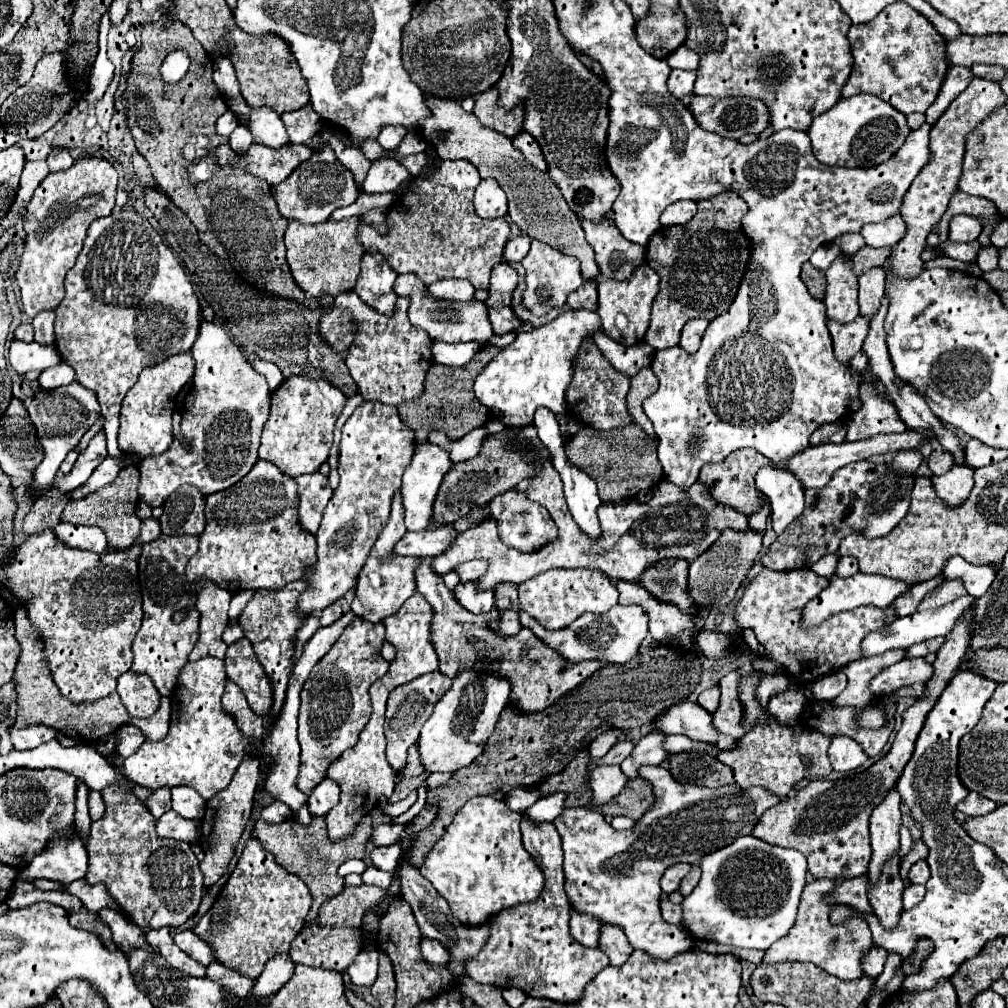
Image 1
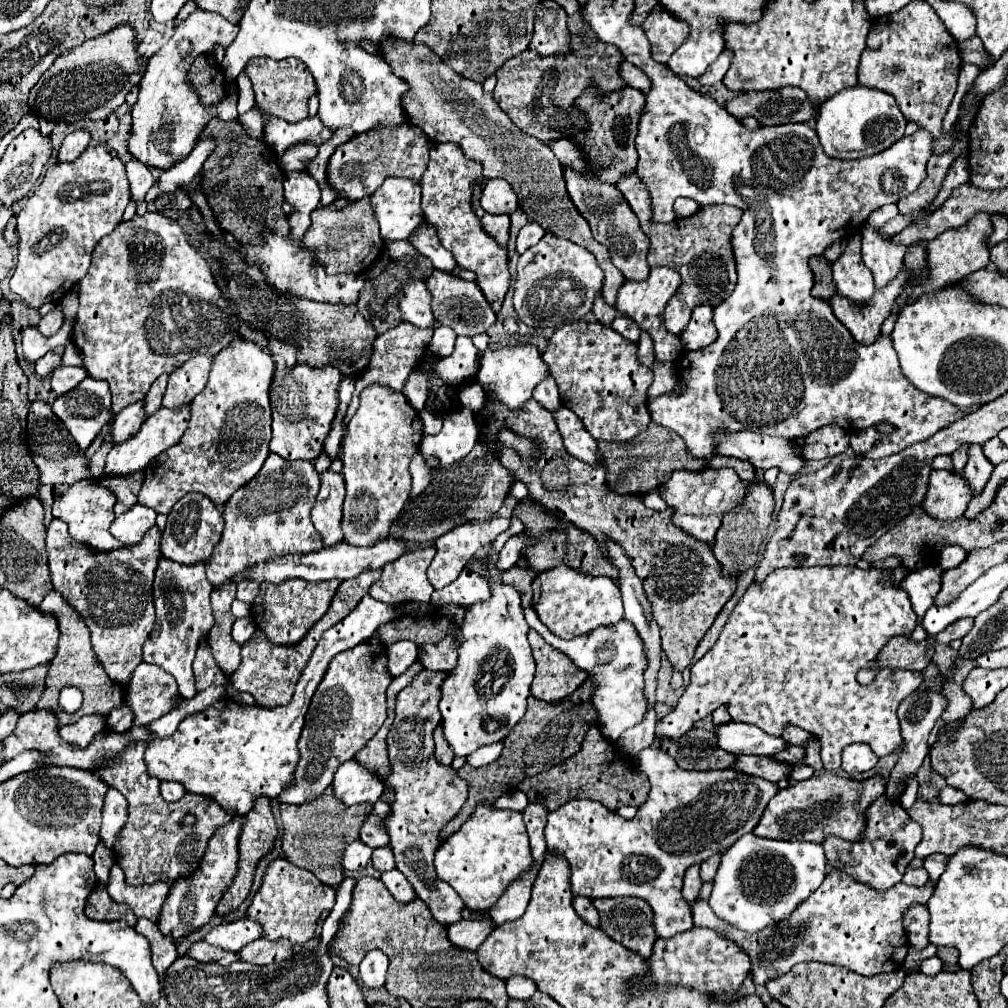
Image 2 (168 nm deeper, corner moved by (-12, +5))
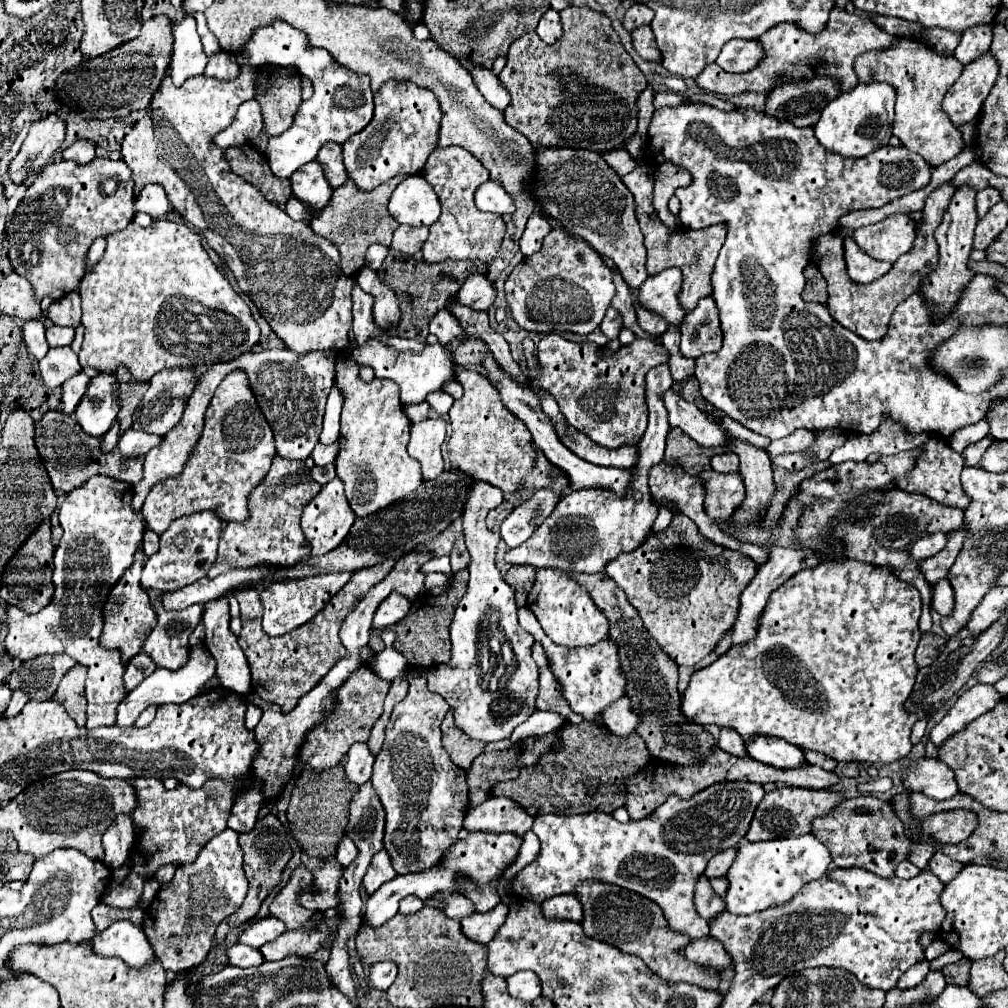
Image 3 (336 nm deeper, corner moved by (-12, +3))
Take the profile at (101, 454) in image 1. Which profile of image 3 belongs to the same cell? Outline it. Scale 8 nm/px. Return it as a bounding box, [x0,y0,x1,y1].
[134,367,198,437]

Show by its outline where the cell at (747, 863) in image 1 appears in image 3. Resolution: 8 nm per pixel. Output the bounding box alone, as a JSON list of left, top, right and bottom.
[724,833,830,915]

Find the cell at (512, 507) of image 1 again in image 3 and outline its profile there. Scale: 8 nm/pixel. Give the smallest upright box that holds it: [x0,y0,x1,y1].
[572,573,714,765]

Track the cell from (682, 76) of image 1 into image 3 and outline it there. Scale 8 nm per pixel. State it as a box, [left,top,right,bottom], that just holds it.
[716,39,766,73]

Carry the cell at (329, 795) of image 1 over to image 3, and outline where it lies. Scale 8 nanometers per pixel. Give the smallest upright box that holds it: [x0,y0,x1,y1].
[344,743,374,785]

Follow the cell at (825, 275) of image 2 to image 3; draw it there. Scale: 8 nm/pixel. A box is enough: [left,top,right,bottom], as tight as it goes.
[802,265,828,303]

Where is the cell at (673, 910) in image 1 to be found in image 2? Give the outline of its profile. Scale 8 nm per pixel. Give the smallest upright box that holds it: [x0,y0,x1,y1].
[690,869,932,985]

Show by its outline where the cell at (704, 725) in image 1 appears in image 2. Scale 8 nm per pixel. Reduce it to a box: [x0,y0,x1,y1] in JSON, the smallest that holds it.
[714,723,786,757]

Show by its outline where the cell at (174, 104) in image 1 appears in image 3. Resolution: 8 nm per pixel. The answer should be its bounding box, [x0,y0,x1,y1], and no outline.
[226,145,292,203]

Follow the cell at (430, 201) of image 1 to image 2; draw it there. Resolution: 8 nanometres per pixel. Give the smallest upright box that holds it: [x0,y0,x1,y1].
[472,183,510,247]

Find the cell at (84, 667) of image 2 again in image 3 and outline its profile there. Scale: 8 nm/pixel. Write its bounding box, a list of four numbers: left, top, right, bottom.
[52,665,86,727]

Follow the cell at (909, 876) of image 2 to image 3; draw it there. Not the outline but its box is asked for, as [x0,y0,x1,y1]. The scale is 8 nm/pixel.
[894,861,920,879]

